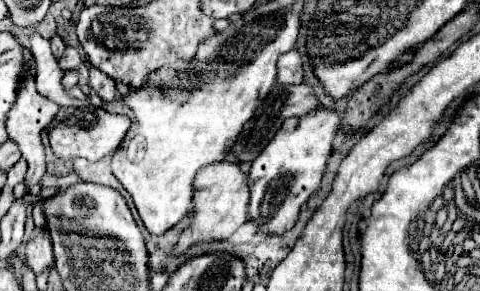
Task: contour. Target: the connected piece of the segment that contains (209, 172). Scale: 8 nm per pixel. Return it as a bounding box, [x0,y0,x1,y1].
[170,162,250,256]

